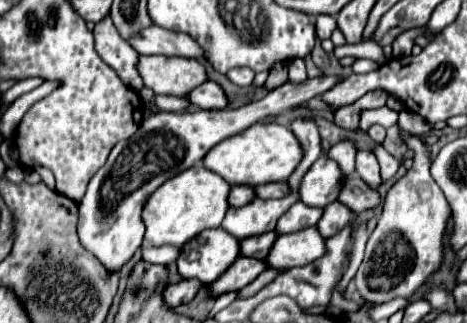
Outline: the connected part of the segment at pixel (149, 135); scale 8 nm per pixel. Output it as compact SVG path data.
M315 77L303 83L285 83L273 89L265 99L249 103L241 109L195 109L181 113L155 111L145 115L137 133L125 141L119 141L111 149L107 163L89 181L87 193L79 201L77 233L83 247L91 251L107 267L107 271L119 271L143 241L143 203L147 203L147 197L155 193L167 179L199 163L209 153L209 149L223 139L245 131L263 117L273 117L295 105L301 105L311 97L325 93L335 83L337 77Z

